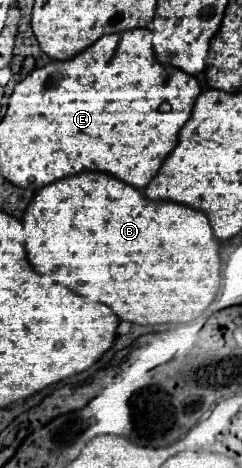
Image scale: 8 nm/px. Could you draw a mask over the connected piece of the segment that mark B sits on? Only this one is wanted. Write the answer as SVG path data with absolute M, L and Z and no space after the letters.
M83 172L83 174L77 174L77 176L65 178L65 180L57 180L49 186L45 186L45 188L37 190L35 198L31 200L29 208L25 210L23 226L27 228L27 234L23 227L23 234L19 234L19 236L25 236L27 260L33 266L35 272L39 272L43 276L51 276L53 284L61 284L61 286L73 290L75 294L79 294L83 298L89 298L91 302L101 302L101 304L109 306L119 320L127 320L127 322L133 322L133 324L143 324L143 326L145 324L167 324L167 322L187 324L187 322L199 318L209 308L209 304L213 302L213 298L217 294L219 282L221 282L221 276L219 276L219 272L221 272L219 244L217 244L217 238L213 236L209 220L205 218L203 212L199 214L197 210L191 210L187 206L181 208L177 202L147 200L141 190L131 188L129 184L117 180L115 176L103 174L103 172Z

